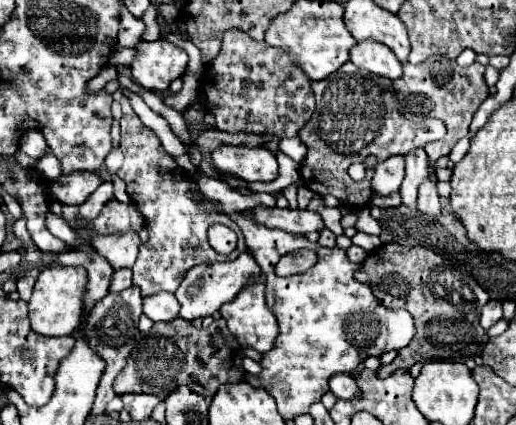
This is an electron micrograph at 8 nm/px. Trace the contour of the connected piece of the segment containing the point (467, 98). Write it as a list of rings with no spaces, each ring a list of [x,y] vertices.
[[[427,59],[419,65],[405,63],[403,75],[393,81],[393,89],[401,101],[401,111],[407,119],[413,117],[437,117],[445,123],[447,135],[439,141],[427,143],[425,153],[431,161],[437,161],[443,155],[449,155],[455,143],[469,133],[469,123],[479,109],[479,105],[489,97],[489,89],[485,83],[485,67],[481,63],[473,63],[471,67],[459,67],[449,59]]]

